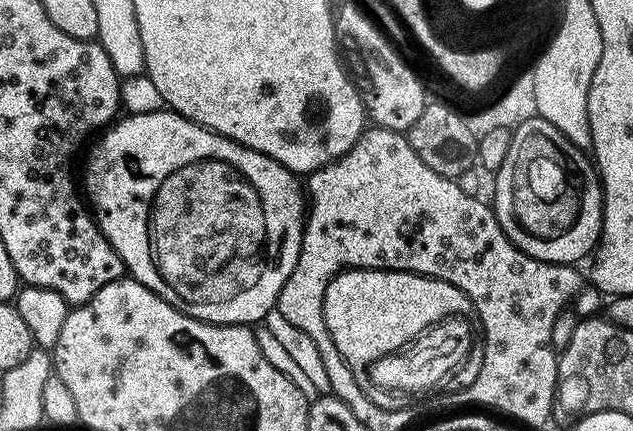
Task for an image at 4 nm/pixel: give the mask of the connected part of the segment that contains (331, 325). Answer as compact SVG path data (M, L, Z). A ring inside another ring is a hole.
M347 269L344 273L337 273L332 283L328 283L328 291L324 295L324 319L332 335L332 343L336 343L336 351L340 351L350 366L370 364L372 359L388 355L388 351L403 345L415 333L424 332L432 324L438 324L446 313L469 315L473 312L472 299L468 299L460 287L452 287L452 283L444 283L435 277L401 273L395 269Z

